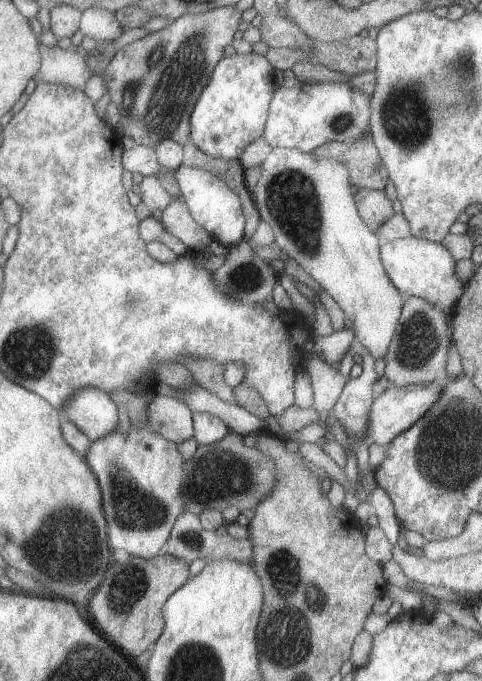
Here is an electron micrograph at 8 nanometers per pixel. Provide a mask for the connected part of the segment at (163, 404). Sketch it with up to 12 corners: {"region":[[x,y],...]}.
{"region":[[157,395],[148,416],[172,442],[196,436],[193,408]]}

